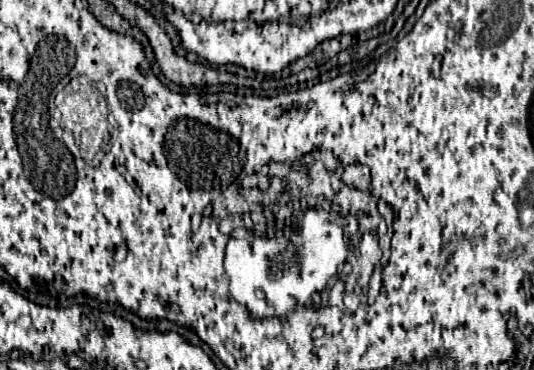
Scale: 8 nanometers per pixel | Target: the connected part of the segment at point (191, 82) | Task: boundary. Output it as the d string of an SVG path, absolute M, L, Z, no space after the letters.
M135 20L137 28L149 38L149 44L153 48L153 56L161 68L161 72L165 74L165 78L169 82L175 82L179 86L205 86L205 84L225 84L229 74L219 72L219 70L211 70L205 64L193 64L187 62L185 58L177 56L169 36L163 32L163 28L153 20Z

